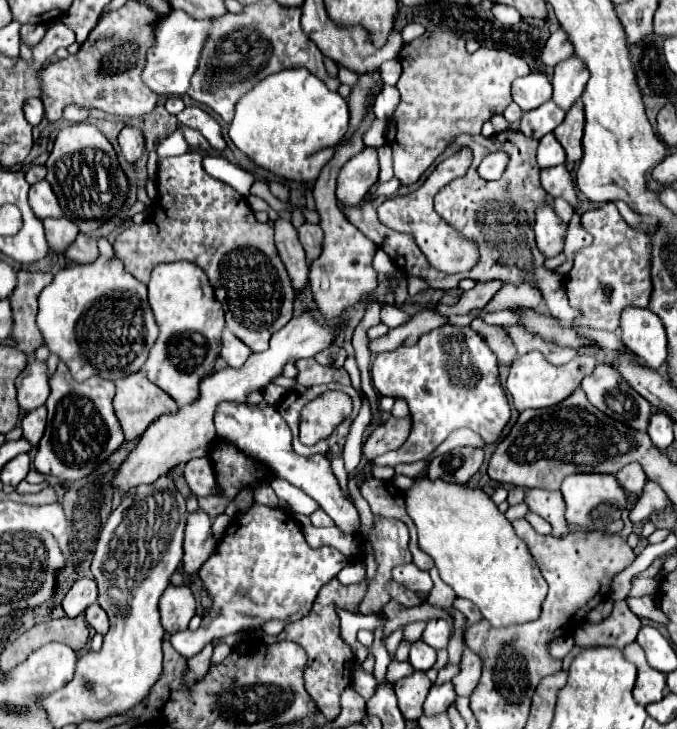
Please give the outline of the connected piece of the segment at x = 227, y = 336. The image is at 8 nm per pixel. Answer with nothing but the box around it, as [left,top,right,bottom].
[220,327,250,367]

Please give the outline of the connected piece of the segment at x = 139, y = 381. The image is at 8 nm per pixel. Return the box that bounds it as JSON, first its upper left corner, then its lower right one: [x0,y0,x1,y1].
[114,369,178,441]

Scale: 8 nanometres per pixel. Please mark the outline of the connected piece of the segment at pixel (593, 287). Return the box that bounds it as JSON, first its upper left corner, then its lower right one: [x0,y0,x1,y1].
[566,203,652,331]

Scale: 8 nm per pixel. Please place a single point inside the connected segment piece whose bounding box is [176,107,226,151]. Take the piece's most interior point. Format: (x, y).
(193, 117)

